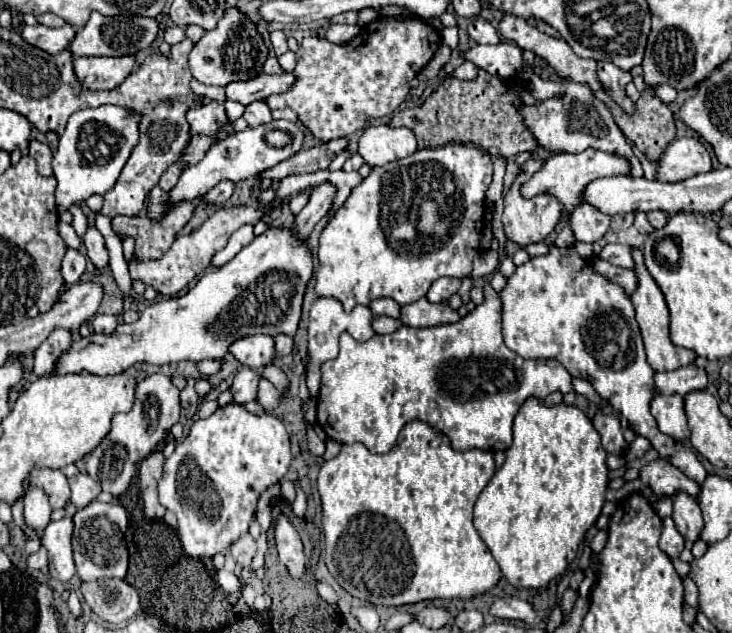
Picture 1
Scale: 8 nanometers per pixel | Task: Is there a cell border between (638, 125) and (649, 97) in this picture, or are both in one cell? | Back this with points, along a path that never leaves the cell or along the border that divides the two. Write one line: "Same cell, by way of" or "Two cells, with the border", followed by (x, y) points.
Same cell, by way of (645, 113)

